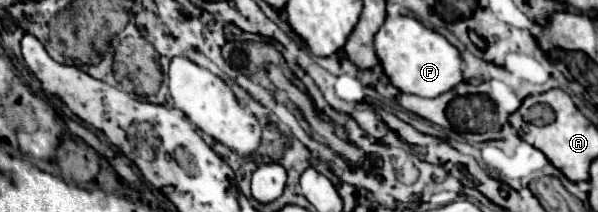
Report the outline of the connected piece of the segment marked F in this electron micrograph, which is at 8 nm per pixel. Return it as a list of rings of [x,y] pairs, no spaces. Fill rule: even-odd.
[[[386,17],[384,25],[374,35],[374,49],[390,83],[418,97],[438,97],[462,81],[460,53],[440,33],[426,29],[414,17]]]

